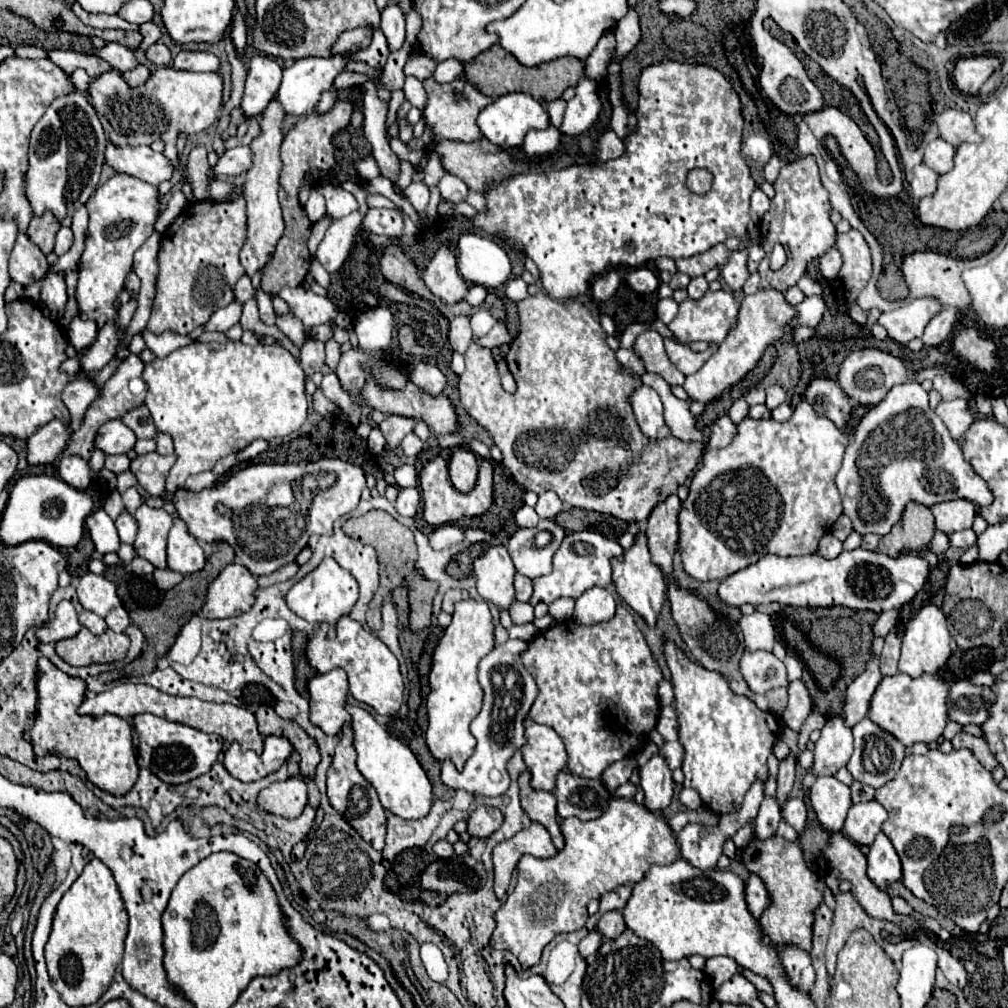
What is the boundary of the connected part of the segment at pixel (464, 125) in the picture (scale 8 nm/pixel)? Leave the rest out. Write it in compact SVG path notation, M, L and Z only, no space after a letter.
M433 77L425 79L423 81L423 87L427 91L427 103L425 103L425 109L423 109L423 121L425 121L425 131L421 137L413 137L407 147L411 151L427 151L433 147L433 141L443 141L443 139L449 139L449 141L475 141L481 137L481 131L477 127L477 115L493 101L491 97L485 97L483 93L479 93L469 81L465 81L463 77L461 79L455 79L451 83L437 83Z

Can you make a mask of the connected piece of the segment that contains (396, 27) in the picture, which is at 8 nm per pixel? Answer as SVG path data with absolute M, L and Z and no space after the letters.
M391 3L381 11L381 31L387 37L389 51L399 51L405 43L405 17L401 9Z

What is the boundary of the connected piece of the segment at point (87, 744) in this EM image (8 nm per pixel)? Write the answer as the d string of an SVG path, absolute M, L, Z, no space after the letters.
M45 657L37 661L37 693L39 709L35 723L29 731L23 733L23 739L33 745L33 753L73 759L81 765L87 779L101 791L107 791L115 797L125 795L139 775L131 725L117 715L105 715L105 721L77 715L77 707L85 695L85 681L69 677Z

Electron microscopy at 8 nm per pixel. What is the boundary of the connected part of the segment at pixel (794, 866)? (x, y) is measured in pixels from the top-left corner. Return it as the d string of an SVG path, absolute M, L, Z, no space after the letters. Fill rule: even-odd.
M753 835L739 855L741 855L741 863L751 873L759 875L769 891L769 907L757 919L761 933L771 941L775 949L795 945L809 953L813 909L823 901L825 881L805 865L803 851L799 849L797 843L777 835L769 839L759 839L757 835ZM745 853L749 855L749 859L745 859Z

